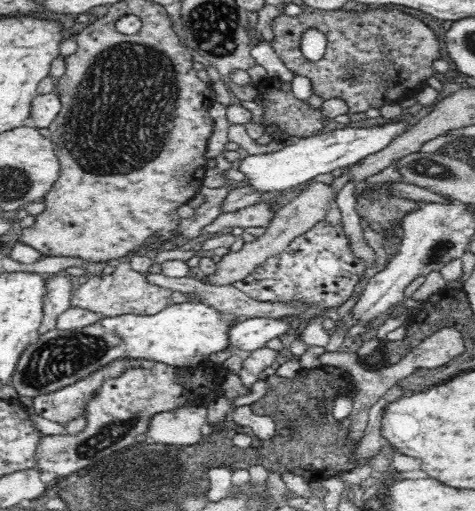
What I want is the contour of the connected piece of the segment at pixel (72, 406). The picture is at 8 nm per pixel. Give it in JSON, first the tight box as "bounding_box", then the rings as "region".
{"bounding_box":[33,358,144,427],"region":[[[119,358],[115,362],[106,364],[107,366],[103,366],[103,368],[95,370],[93,374],[81,378],[79,382],[75,382],[71,386],[65,386],[51,394],[41,394],[41,396],[35,397],[33,408],[39,416],[43,416],[51,422],[59,422],[65,427],[67,422],[83,417],[87,402],[98,394],[101,386],[108,379],[115,379],[129,370],[137,369],[137,366],[143,366],[144,361],[143,359]]]}

